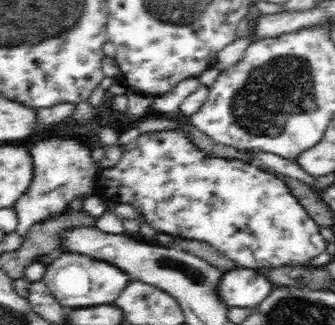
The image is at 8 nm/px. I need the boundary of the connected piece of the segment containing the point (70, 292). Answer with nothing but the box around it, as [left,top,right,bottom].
[42,251,130,308]

